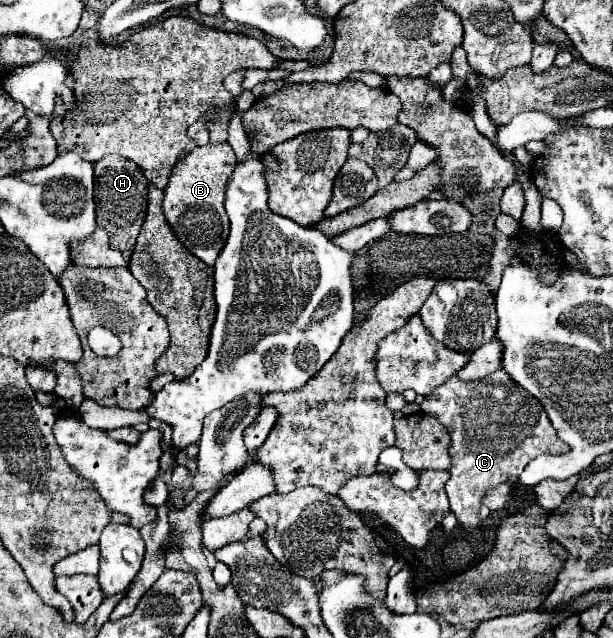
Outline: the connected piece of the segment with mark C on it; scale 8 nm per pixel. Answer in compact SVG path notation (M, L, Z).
M497 369L479 381L461 381L451 377L425 397L421 409L425 415L439 419L451 435L451 477L445 483L445 491L459 525L473 535L477 535L481 527L481 519L477 515L481 495L485 495L491 485L517 477L531 459L543 453L561 455L569 451L569 447L557 439L539 399L523 387L517 387L503 369Z

